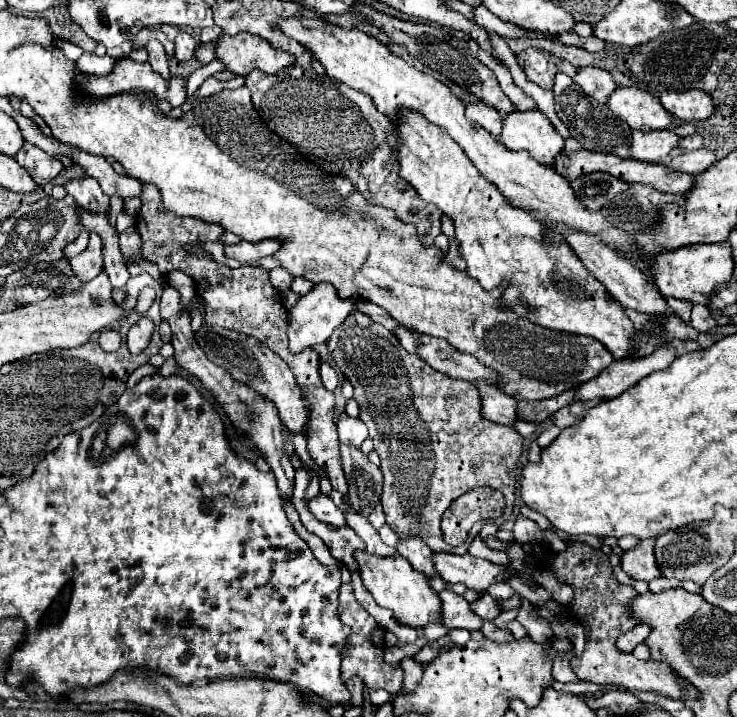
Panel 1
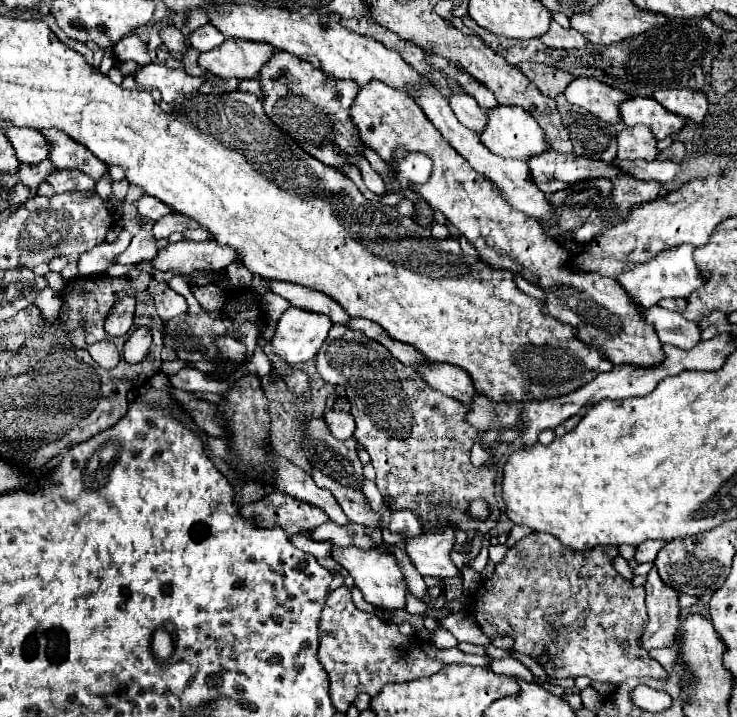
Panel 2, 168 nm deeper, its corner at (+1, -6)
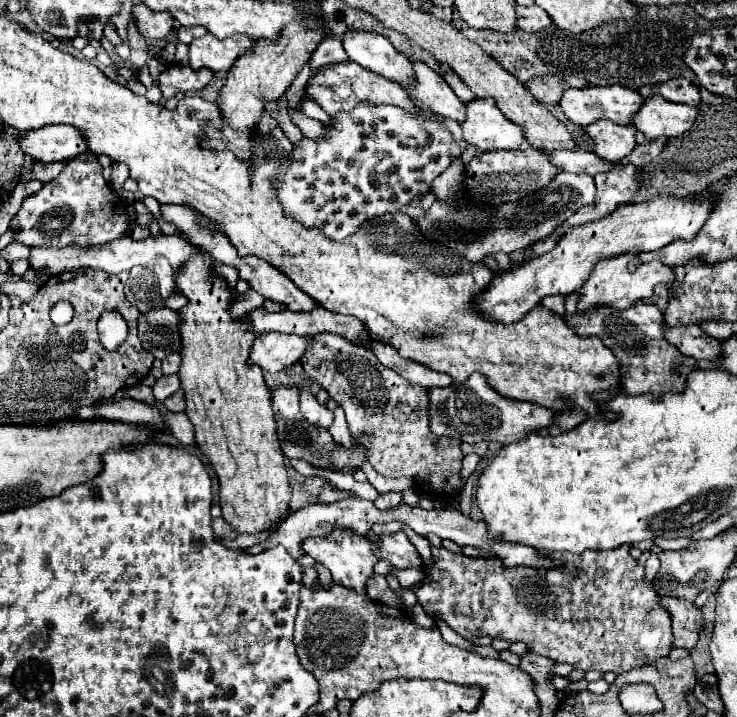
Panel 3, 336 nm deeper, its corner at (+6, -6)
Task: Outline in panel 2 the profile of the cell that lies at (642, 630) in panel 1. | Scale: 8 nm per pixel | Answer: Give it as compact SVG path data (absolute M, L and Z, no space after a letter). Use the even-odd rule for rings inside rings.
M656 569L648 573L646 589L646 607L648 607L648 623L642 635L642 647L676 647L678 631L682 625L678 593L662 583Z

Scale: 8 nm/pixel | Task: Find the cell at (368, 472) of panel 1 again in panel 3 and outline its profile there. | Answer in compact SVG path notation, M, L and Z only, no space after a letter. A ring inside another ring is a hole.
M279 387L273 391L273 411L275 411L275 421L277 421L277 437L281 443L283 453L289 459L305 459L307 463L311 463L317 469L325 469L325 471L337 471L331 469L331 453L335 449L335 441L331 437L329 431L321 429L321 427L313 427L299 411L299 391L297 387Z

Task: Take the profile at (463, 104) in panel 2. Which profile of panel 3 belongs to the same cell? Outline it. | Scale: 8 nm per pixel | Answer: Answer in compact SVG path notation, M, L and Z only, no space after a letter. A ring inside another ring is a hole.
M423 63L413 65L417 71L417 91L411 99L417 107L429 107L437 115L445 115L457 123L465 121L465 103L451 91L445 79Z

